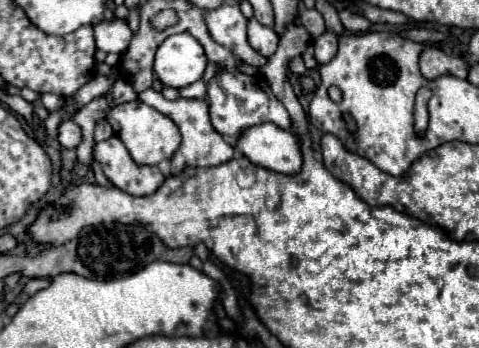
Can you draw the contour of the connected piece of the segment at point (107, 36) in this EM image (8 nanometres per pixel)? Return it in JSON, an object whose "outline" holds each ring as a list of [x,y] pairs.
{"outline":[[[116,19],[114,23],[102,21],[94,27],[94,39],[96,39],[96,47],[104,53],[116,53],[116,55],[124,55],[130,41],[132,41],[132,31],[130,27]]]}

